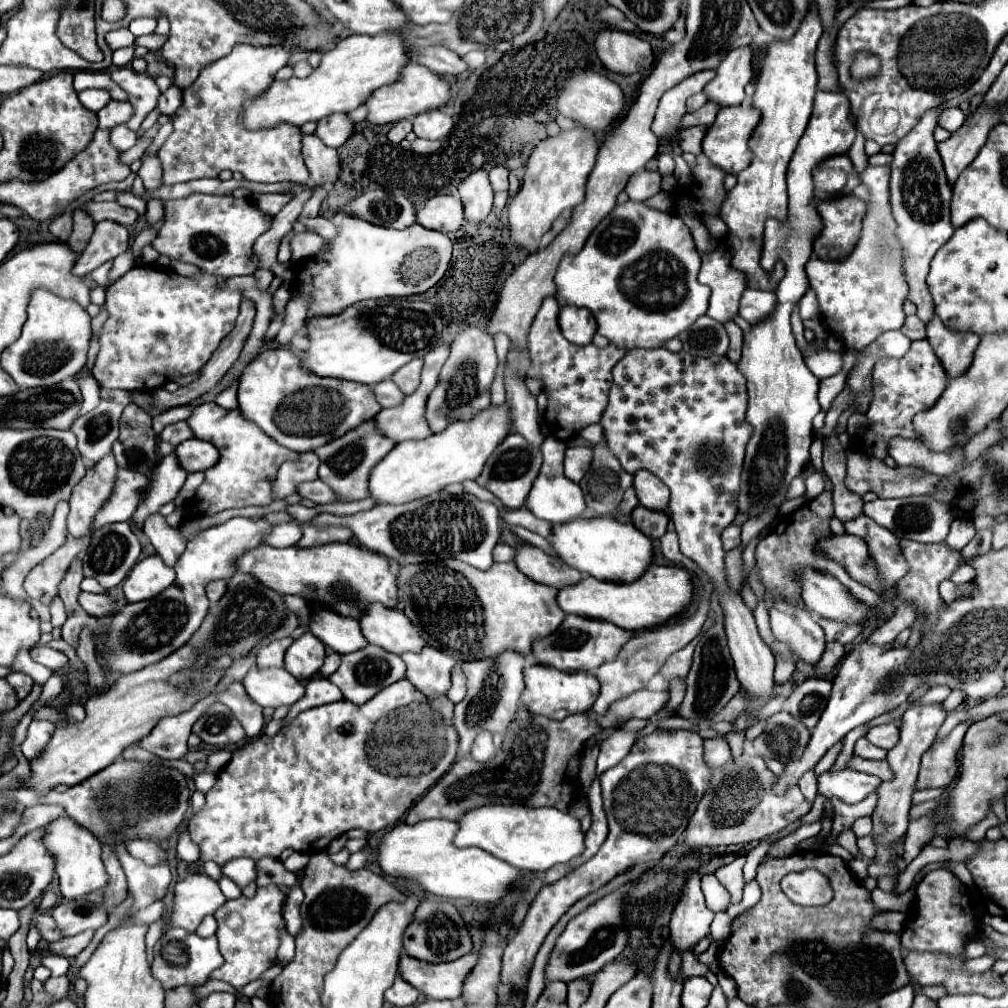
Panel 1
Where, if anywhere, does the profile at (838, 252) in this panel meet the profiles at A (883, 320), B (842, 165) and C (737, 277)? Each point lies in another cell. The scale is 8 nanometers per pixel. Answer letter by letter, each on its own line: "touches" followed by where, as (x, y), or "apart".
A: touches (854, 245)
B: touches (835, 197)
C: apart

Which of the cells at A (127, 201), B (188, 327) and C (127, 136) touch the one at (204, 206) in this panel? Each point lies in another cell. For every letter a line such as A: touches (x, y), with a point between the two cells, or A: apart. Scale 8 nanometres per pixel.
A: apart
B: touches (213, 275)
C: apart

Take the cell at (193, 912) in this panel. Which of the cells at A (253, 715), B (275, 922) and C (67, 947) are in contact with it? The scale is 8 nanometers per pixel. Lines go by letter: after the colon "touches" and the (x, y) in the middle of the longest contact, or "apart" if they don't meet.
A: apart
B: touches (219, 906)
C: apart

